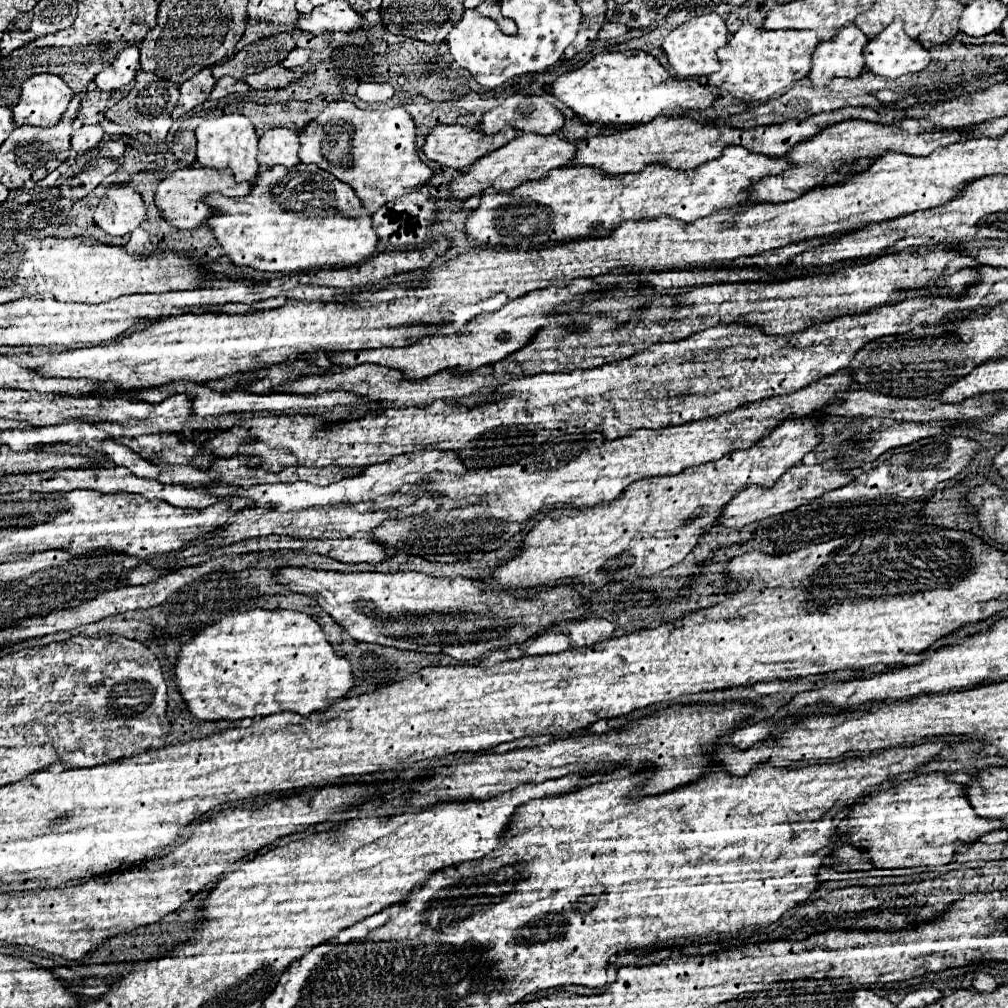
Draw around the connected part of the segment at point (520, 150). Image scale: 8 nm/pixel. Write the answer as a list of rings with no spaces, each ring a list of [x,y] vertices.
[[[523,133],[523,135],[515,137],[513,141],[509,141],[505,147],[481,157],[477,163],[463,169],[461,175],[449,183],[451,199],[465,201],[473,195],[481,195],[487,187],[493,187],[497,191],[509,191],[511,187],[519,187],[525,181],[541,179],[541,177],[545,177],[547,171],[551,171],[555,167],[565,167],[573,159],[575,151],[577,151],[577,145],[563,137],[557,137],[557,135],[543,137],[537,133],[527,133],[527,135]]]

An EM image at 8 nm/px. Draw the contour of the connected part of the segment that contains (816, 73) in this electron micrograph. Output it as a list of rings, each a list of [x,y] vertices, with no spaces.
[[[853,23],[841,27],[833,39],[819,43],[813,53],[813,67],[809,73],[811,85],[825,87],[835,77],[857,79],[865,69],[863,47],[867,43],[869,39]]]

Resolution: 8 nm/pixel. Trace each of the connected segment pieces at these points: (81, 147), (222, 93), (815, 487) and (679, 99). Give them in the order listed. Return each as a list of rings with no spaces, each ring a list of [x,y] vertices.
[[[85,125],[81,129],[77,129],[71,137],[71,145],[77,153],[85,153],[91,151],[99,145],[99,141],[103,139],[103,129],[101,125]]]
[[[221,77],[211,91],[211,99],[221,99],[231,93],[245,93],[245,91],[249,91],[249,85],[245,81],[237,81],[233,77]]]
[[[821,463],[821,465],[797,465],[797,467],[791,467],[789,471],[785,471],[777,485],[773,485],[771,489],[765,489],[765,487],[747,487],[743,489],[741,493],[737,493],[729,505],[725,505],[725,509],[719,511],[719,517],[717,517],[717,523],[719,525],[725,525],[729,529],[741,529],[753,521],[761,521],[765,517],[773,517],[773,515],[781,515],[781,513],[787,513],[787,511],[793,511],[797,509],[799,505],[805,505],[805,503],[811,503],[813,499],[821,497],[823,493],[827,491],[833,491],[837,487],[843,487],[845,483],[849,483],[853,477],[845,471],[839,471],[835,465],[827,465],[827,463]]]
[[[621,51],[599,53],[581,69],[559,75],[551,85],[551,93],[571,107],[587,123],[603,125],[635,125],[649,123],[655,117],[681,117],[691,107],[694,80],[673,79],[669,71],[649,53]]]

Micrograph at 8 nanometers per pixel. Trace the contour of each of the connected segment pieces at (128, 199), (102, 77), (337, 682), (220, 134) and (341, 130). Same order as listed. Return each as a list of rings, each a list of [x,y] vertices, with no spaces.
[[[109,187],[95,209],[95,223],[109,235],[127,235],[145,221],[147,205],[131,187]]]
[[[131,45],[129,49],[117,53],[113,63],[95,77],[95,83],[101,91],[117,91],[135,77],[137,67],[139,67],[139,49]]]
[[[253,609],[245,613],[229,613],[219,623],[199,631],[177,653],[175,679],[187,709],[199,721],[237,721],[245,717],[261,717],[277,711],[291,711],[303,717],[329,707],[329,699],[341,699],[351,691],[351,663],[337,655],[325,639],[319,623],[297,611],[265,611]]]
[[[231,113],[223,115],[219,119],[203,121],[197,129],[197,161],[207,167],[225,169],[229,167],[233,171],[235,181],[249,181],[257,175],[257,133],[251,121],[245,115]]]
[[[331,101],[325,107],[325,111],[301,131],[299,159],[301,163],[315,163],[319,169],[329,171],[339,181],[351,185],[357,197],[361,199],[361,205],[367,211],[375,213],[379,207],[401,197],[405,191],[421,189],[433,175],[433,171],[421,161],[415,149],[415,131],[417,131],[415,123],[403,107],[395,107],[387,111],[363,111],[349,101]]]

